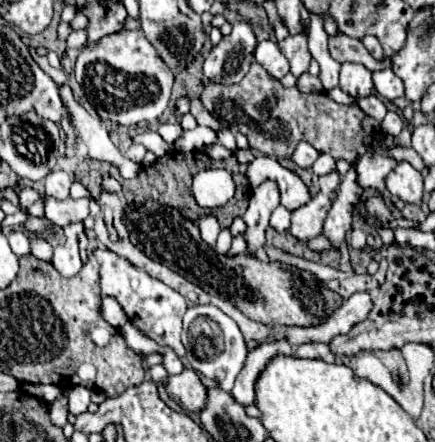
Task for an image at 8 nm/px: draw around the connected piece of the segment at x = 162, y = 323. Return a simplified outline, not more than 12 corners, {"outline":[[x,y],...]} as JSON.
{"outline":[[96,249],[102,297],[184,357],[184,297],[108,249]]}

